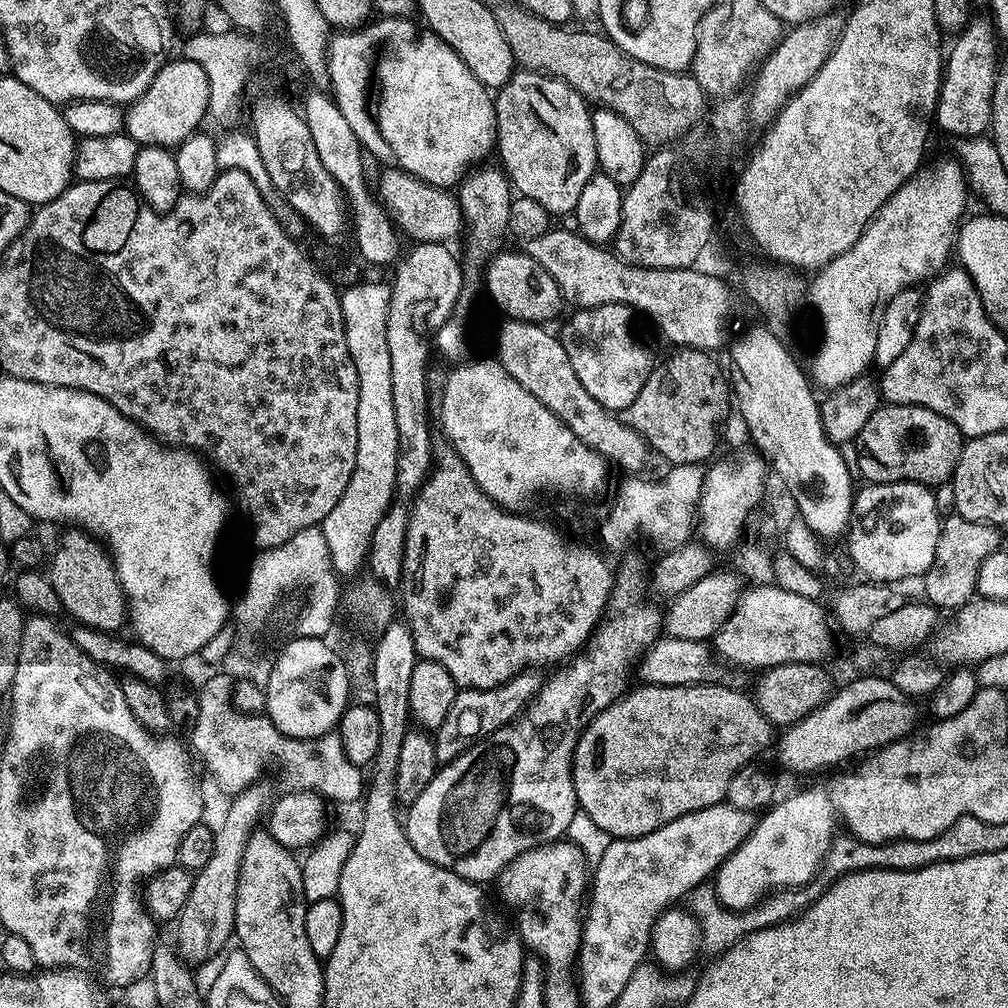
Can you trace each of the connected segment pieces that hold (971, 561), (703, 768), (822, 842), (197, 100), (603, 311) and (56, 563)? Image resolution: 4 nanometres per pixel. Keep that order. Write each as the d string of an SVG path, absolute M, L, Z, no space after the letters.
M955 514L943 517L938 546L934 550L934 562L930 562L927 572L922 577L927 603L937 610L952 608L959 610L976 596L976 583L978 582L978 569L982 562L990 558L990 554L1001 551L1001 529L995 524L970 522L966 518Z
M644 684L640 688L633 687L625 691L620 699L614 701L609 708L602 710L589 724L585 724L576 749L572 755L572 781L574 794L579 811L590 814L597 826L608 832L609 837L629 840L650 834L658 830L658 826L666 826L666 822L674 822L674 818L682 818L682 814L690 814L694 810L702 810L706 806L721 803L726 797L728 783L744 768L753 763L755 756L774 740L774 728L758 710L755 699L736 688L727 688L724 684L683 684L682 686L658 686L657 684Z
M796 792L784 801L773 803L757 819L752 832L736 850L724 857L714 873L714 891L716 899L728 910L747 910L756 907L773 890L791 890L807 885L820 871L824 857L830 847L828 836L828 820L823 816L824 808L820 804L808 804L808 796L804 792Z
M185 58L169 59L146 91L127 105L124 132L141 146L157 144L160 148L175 149L181 140L203 125L200 123L209 115L209 98L207 76L202 66Z
M603 304L597 308L586 308L575 313L576 324L580 327L580 332L584 335L584 344L588 349L584 352L584 360L580 360L580 352L574 346L568 348L570 363L574 366L574 371L578 374L578 381L586 388L591 398L601 404L609 411L620 414L624 409L629 408L638 398L642 386L648 380L648 376L654 370L654 363L648 357L648 352L636 341L636 332L632 329L633 309L627 304Z
M72 530L56 544L56 553L51 553L46 576L63 604L63 611L73 621L97 628L99 631L119 633L124 620L129 619L130 605L120 584L115 563L109 549L91 531Z

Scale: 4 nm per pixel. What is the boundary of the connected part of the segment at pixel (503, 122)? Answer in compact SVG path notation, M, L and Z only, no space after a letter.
M517 70L495 93L494 103L496 105L495 147L498 152L500 148L499 163L504 169L509 184L519 195L534 198L534 202L538 202L538 206L545 208L549 214L575 213L582 189L598 172L589 101L579 96L568 83L559 80L556 76Z

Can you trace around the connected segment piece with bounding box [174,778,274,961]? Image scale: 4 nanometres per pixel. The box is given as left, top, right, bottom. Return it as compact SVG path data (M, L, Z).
M257 780L229 799L232 801L229 802L220 825L215 825L214 828L213 854L206 866L202 866L193 875L192 889L180 911L178 923L175 925L176 938L174 937L180 956L189 961L204 960L215 952L223 953L224 943L233 939L236 926L236 891L242 858L246 854L250 838L259 829L256 828L259 824L261 827L274 799L274 791L272 792L266 780Z

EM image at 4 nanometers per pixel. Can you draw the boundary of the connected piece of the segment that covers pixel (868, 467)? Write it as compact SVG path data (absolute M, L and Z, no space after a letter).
M889 404L870 414L870 422L854 441L856 464L865 481L874 484L893 484L909 480L915 484L939 486L951 477L962 454L966 440L958 426L942 414L917 404Z

